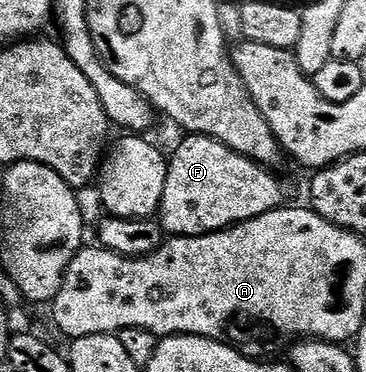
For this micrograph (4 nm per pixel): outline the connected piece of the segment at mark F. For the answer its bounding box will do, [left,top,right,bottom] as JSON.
[158,134,284,237]

